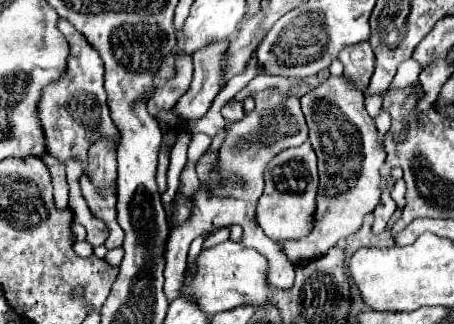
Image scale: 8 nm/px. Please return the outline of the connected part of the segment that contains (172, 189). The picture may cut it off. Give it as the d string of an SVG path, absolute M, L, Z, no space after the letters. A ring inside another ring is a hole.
M188 130L181 132L177 136L170 154L170 164L167 171L167 189L162 194L161 200L167 217L174 210L174 198L178 190L180 174L187 162L187 150L192 140L192 133Z

